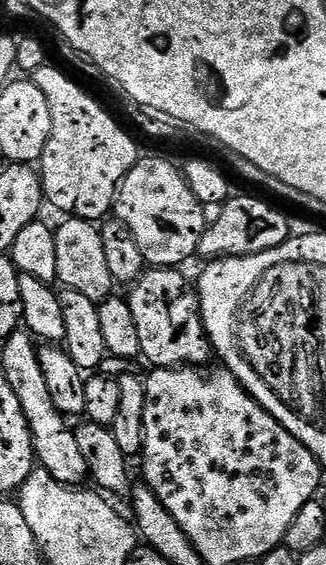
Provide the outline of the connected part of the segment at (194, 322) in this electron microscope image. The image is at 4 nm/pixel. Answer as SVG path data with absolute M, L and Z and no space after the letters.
M150 267L128 289L136 335L140 335L141 356L147 357L156 369L206 367L212 361L212 346L202 322L197 288L182 272L178 267Z

